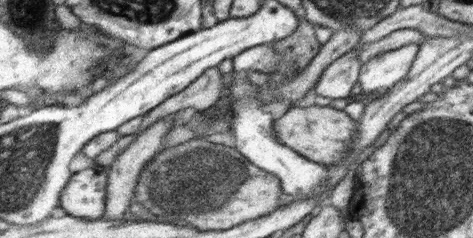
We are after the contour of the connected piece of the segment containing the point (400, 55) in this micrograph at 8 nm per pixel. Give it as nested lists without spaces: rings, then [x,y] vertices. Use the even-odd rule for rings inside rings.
[[[406,44],[366,60],[360,66],[358,74],[361,94],[378,92],[383,95],[396,82],[404,80],[417,51],[417,44]]]

